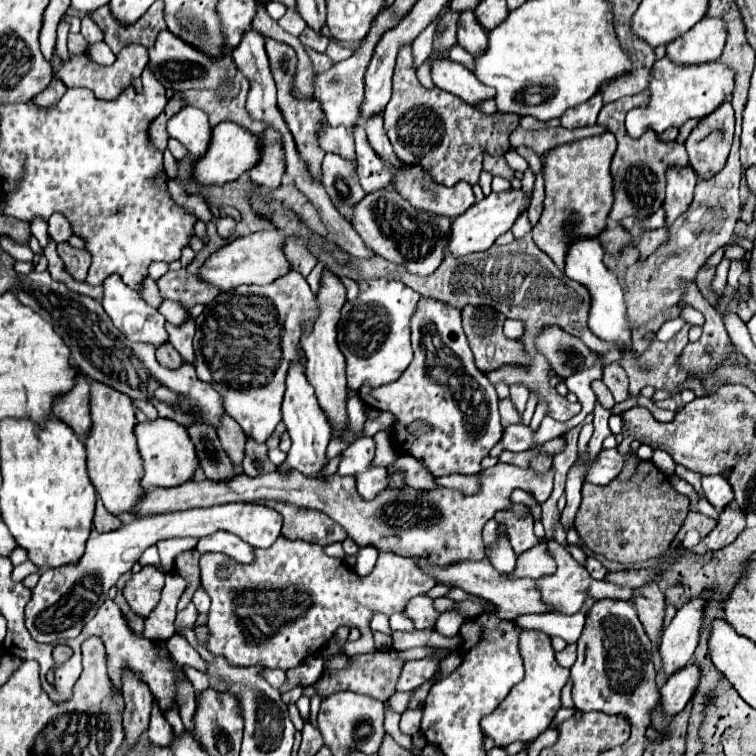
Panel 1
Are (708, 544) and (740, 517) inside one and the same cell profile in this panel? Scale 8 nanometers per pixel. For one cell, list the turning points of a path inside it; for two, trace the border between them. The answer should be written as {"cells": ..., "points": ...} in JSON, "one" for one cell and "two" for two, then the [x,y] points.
{"cells":"one","points":[[715,542]]}

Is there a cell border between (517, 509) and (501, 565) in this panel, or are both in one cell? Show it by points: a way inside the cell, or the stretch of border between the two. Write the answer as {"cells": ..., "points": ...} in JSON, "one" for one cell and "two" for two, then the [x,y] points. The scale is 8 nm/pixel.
{"cells":"two","points":[[501,527],[504,527],[506,529],[506,534],[508,535],[512,548],[514,549],[514,554],[517,557]]}

